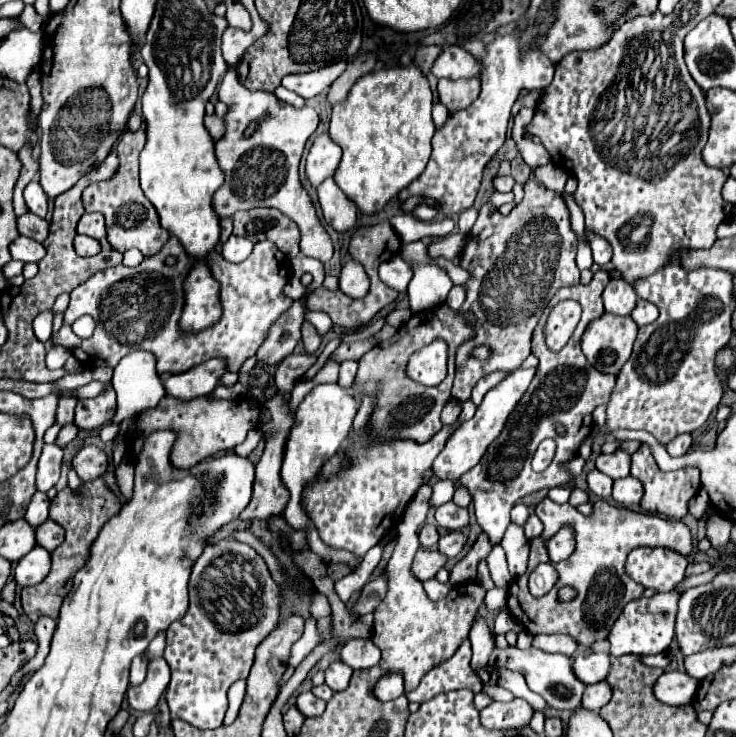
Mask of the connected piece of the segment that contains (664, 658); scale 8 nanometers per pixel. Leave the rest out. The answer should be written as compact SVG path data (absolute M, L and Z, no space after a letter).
M660 653L657 655L641 656L643 664L651 667L659 667L664 669L671 662L670 653Z

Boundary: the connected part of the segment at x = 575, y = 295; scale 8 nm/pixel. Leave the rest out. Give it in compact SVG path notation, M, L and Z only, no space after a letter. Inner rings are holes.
M597 270L589 284L577 284L577 286L563 288L555 298L549 301L547 308L541 315L539 326L533 332L533 340L531 340L531 352L539 358L537 374L535 374L529 390L525 392L525 396L517 404L517 408L511 412L511 416L509 416L509 420L505 424L505 430L489 446L489 450L481 458L481 462L475 468L471 468L469 472L465 472L459 480L455 480L455 482L439 480L439 482L433 484L431 506L441 506L441 504L453 500L453 494L455 494L457 486L463 486L463 488L469 490L469 494L473 498L473 506L475 506L477 524L489 536L491 544L501 542L505 528L511 524L509 512L511 512L513 504L519 498L523 498L529 492L535 492L535 490L541 490L541 488L553 488L553 486L559 486L563 482L573 480L567 472L563 472L563 464L577 456L581 442L591 434L591 430L593 430L593 410L599 404L609 402L609 394L611 394L611 390L615 386L615 376L601 374L599 370L589 366L589 362L585 360L585 356L581 352L581 346L579 346L581 334L585 332L587 324L605 314L601 294L603 294L607 282L609 282L609 274L605 270ZM569 298L573 298L573 300L577 300L581 304L583 316L581 316L581 322L577 324L577 328L575 328L575 332L571 336L571 342L567 342L561 348L561 352L553 352L545 344L545 324L547 324L551 308L555 304L563 302L563 300L569 300ZM553 422L561 422L565 426L565 430L567 430L565 438L555 434ZM543 438L553 438L557 442L557 452L555 452L555 458L553 458L551 466L537 474L537 472L531 470L529 460L531 460L537 444Z

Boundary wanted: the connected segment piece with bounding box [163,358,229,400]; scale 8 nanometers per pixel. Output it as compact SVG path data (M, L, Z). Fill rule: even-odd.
M211 358L199 366L193 366L191 370L183 374L169 376L163 384L167 390L167 396L191 400L205 396L213 392L221 380L223 374L227 374L227 360L225 358Z

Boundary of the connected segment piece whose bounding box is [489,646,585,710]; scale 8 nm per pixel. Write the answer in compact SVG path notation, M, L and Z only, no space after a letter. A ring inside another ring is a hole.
M495 648L491 658L489 658L489 666L493 668L511 668L517 670L525 676L527 686L531 692L537 692L539 696L545 698L545 702L551 708L557 710L577 710L581 706L581 696L585 690L585 684L573 674L573 660L565 654L549 654L537 648L529 648L529 650L517 650L517 648Z

